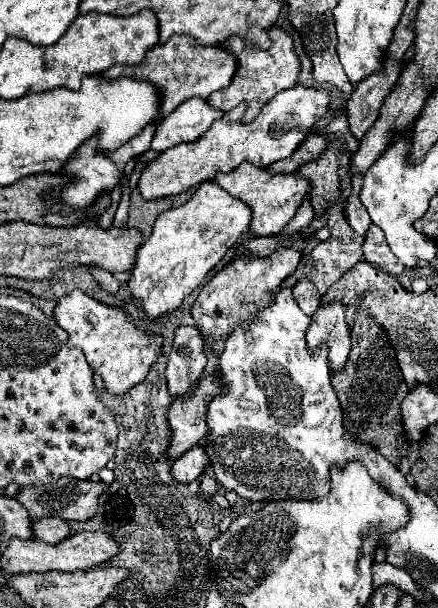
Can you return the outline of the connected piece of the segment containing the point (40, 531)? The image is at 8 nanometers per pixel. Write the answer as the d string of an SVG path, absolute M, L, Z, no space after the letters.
M58 517L38 519L32 523L32 527L34 527L34 539L50 543L50 545L56 545L70 535L68 523L64 519L58 519Z

